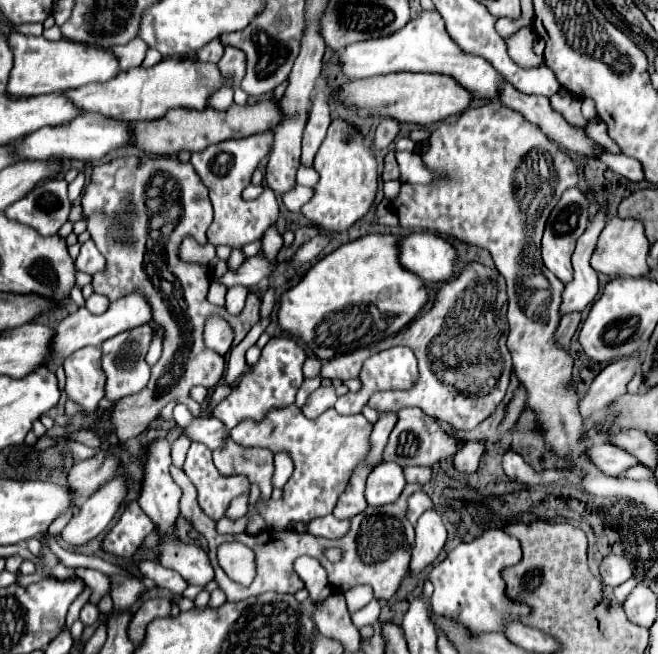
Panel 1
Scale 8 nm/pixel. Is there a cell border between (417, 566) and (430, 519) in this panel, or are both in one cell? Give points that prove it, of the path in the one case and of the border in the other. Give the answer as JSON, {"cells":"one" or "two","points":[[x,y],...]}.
{"cells":"one","points":[[426,543]]}

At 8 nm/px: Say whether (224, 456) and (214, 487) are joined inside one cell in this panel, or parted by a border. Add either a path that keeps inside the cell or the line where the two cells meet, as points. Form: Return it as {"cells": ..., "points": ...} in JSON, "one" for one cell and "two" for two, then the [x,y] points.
{"cells":"two","points":[[212,453],[212,458],[215,467],[217,467],[217,469],[223,475],[235,476],[243,474],[249,478],[250,484]]}

